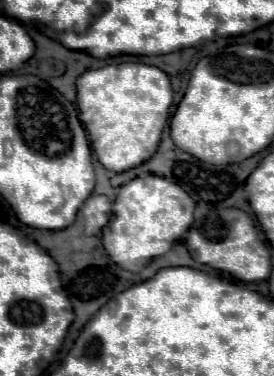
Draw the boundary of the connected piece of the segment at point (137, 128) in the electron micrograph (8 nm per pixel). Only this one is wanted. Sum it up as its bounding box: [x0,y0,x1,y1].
[76,62,172,172]

